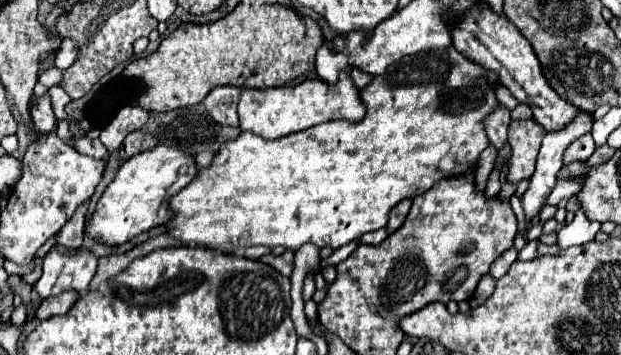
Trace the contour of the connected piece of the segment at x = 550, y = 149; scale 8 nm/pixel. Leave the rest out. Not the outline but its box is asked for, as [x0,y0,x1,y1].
[514,113,592,251]

